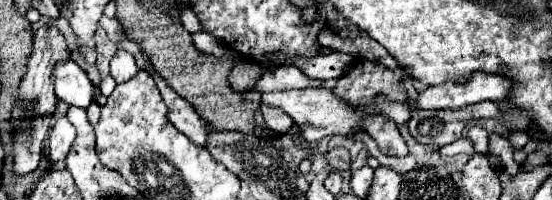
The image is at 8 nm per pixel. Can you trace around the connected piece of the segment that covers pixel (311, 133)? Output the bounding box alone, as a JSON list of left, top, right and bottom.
[261,89,361,141]

